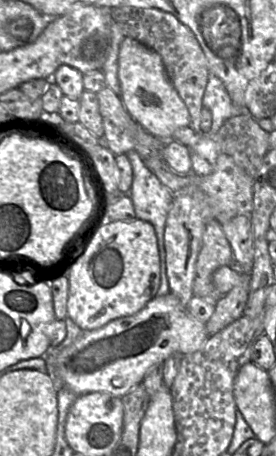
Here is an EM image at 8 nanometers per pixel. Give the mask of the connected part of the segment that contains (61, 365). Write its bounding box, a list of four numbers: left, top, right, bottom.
[56,292,208,398]

